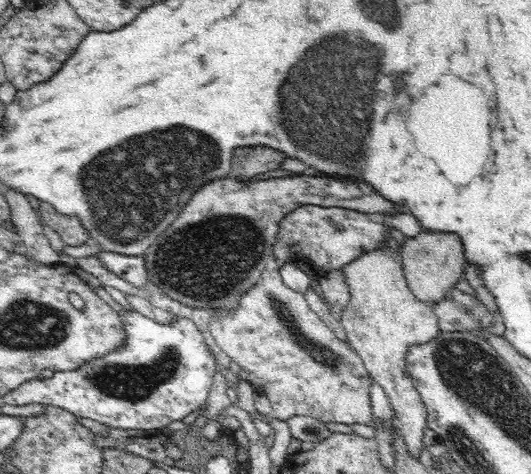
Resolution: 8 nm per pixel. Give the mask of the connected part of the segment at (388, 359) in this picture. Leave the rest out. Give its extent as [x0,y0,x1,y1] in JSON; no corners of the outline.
[339,239,442,458]

